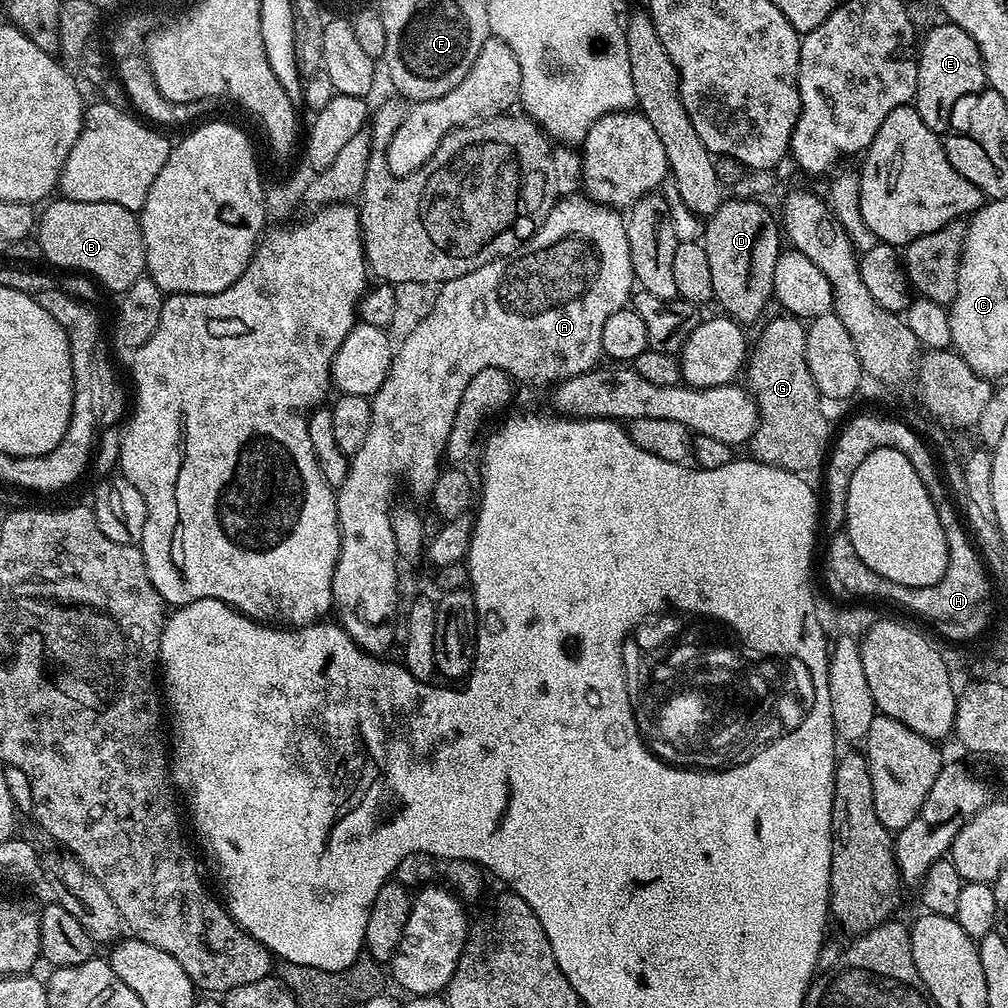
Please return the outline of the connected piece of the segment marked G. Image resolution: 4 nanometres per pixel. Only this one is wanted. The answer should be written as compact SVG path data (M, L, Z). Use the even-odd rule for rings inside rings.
M779 314L760 332L760 337L754 340L750 355L746 361L746 387L752 393L756 402L756 411L760 420L750 441L751 459L781 468L787 472L809 474L825 463L830 451L830 432L828 436L828 416L824 413L825 405L819 390L814 386L814 378L810 378L810 366L806 366L806 334L808 329L805 321L791 315Z

